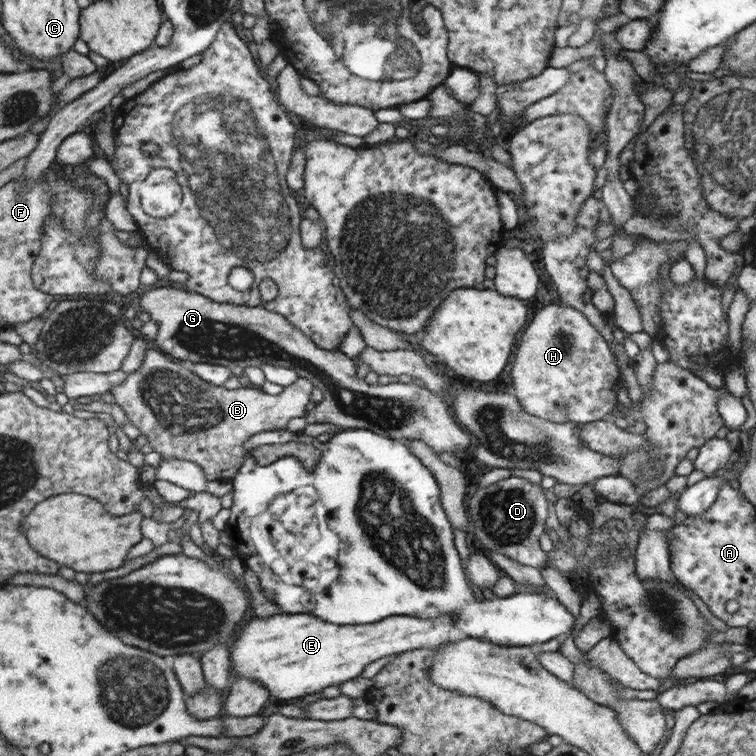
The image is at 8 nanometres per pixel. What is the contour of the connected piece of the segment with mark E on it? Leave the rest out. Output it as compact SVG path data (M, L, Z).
M279 613L279 616L273 616L273 618L253 618L249 620L249 624L245 624L245 628L241 628L241 636L237 636L237 644L231 644L231 650L229 650L229 662L231 664L231 670L228 668L230 676L235 675L236 677L251 678L251 680L257 680L259 684L263 685L263 688L267 689L268 695L281 701L287 701L289 699L303 697L314 692L321 692L325 687L333 685L341 685L345 680L351 680L355 676L361 674L361 670L364 666L367 666L369 662L373 660L379 660L383 656L389 656L389 654L403 654L407 651L413 651L416 649L436 648L440 644L448 642L447 633L454 627L452 618L449 615L439 615L430 619L421 620L421 617L405 616L405 615L393 615L388 616L385 619L381 619L376 623L369 624L345 624L345 626L339 626L339 624L329 624L329 622L323 622L323 620L317 620L315 616L307 616L307 614L285 614Z

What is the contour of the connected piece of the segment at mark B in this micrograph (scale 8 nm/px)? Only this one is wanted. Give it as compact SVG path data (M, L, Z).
M152 346L146 349L146 357L141 368L129 375L119 386L114 386L112 394L114 402L120 404L135 420L147 442L163 459L187 460L201 467L208 481L231 482L231 478L239 471L244 462L245 446L251 436L263 431L283 431L289 418L303 416L305 404L309 402L312 381L297 377L295 382L284 387L277 395L265 394L260 388L238 387L225 390L222 385L211 386L195 373L181 368L175 362L169 362L161 350Z

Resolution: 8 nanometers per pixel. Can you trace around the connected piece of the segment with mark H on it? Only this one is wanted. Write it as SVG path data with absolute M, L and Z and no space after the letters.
M549 304L535 312L517 344L511 380L523 410L554 423L589 423L606 419L619 388L619 370L612 352L583 313L567 304Z

